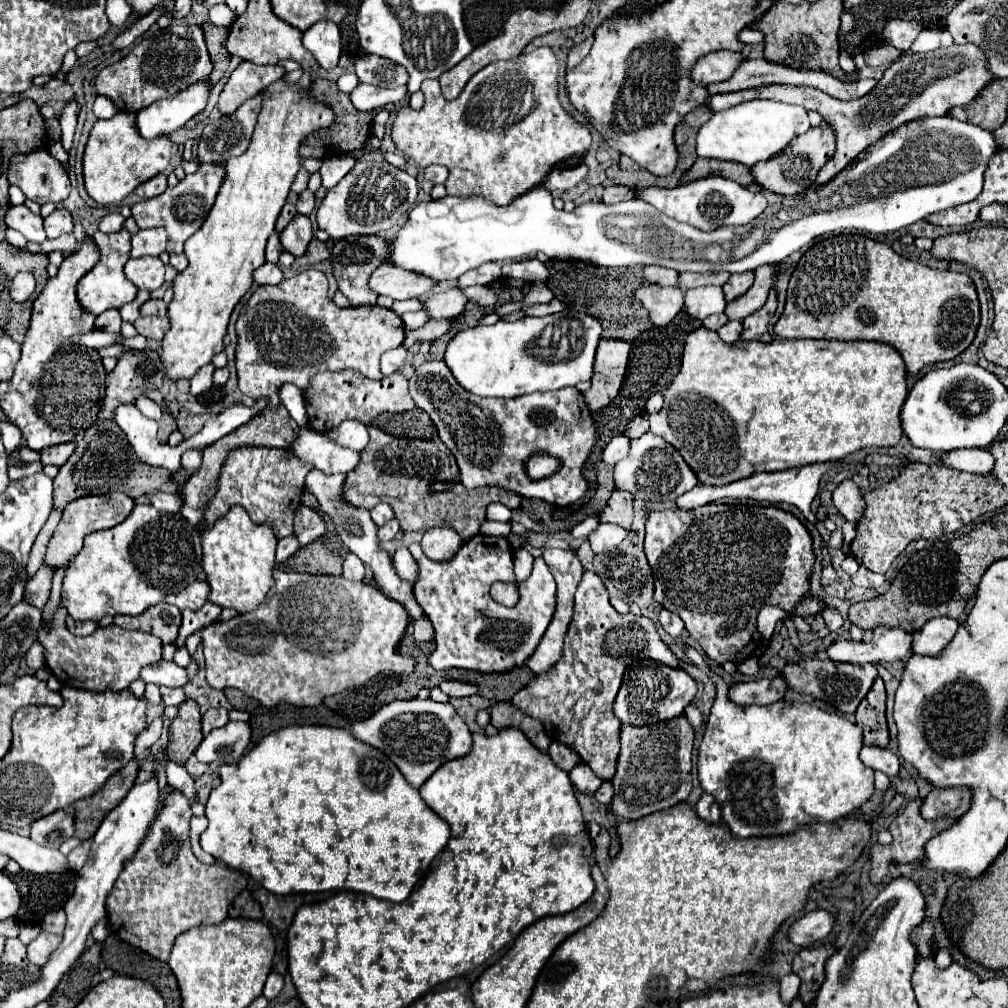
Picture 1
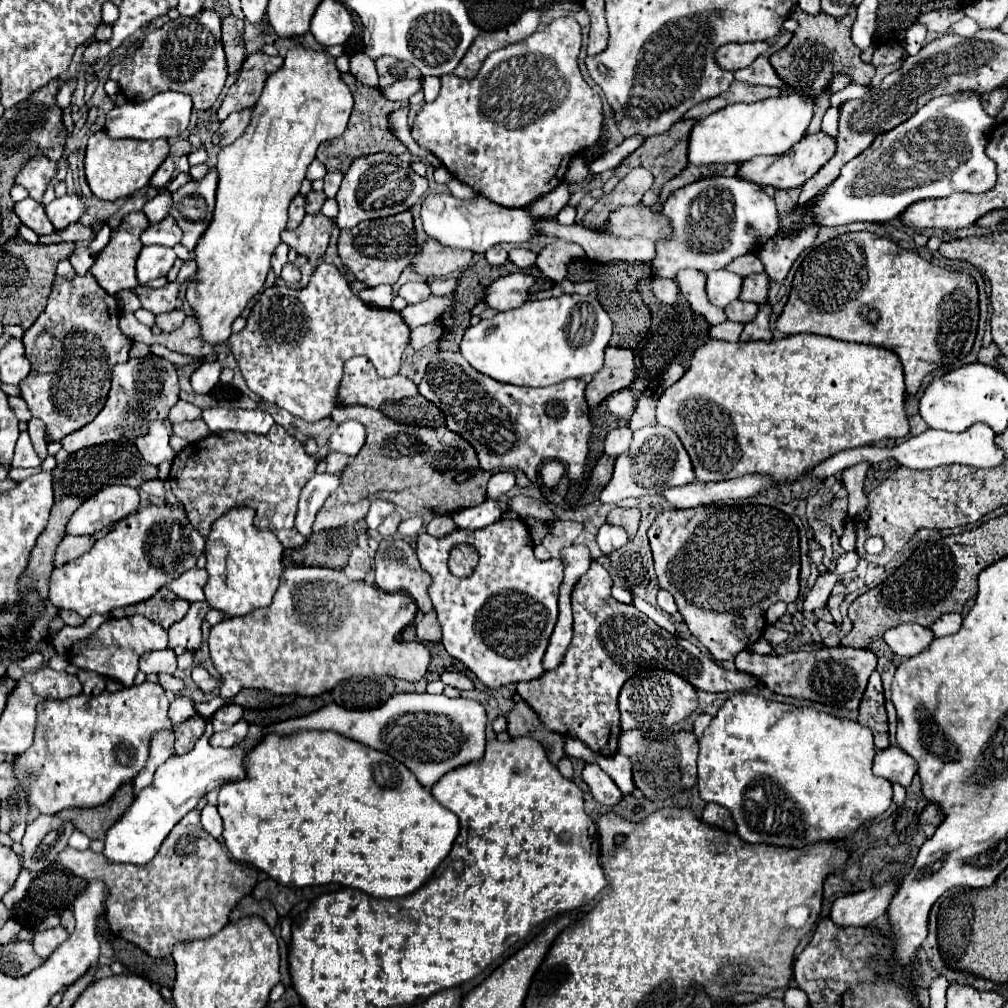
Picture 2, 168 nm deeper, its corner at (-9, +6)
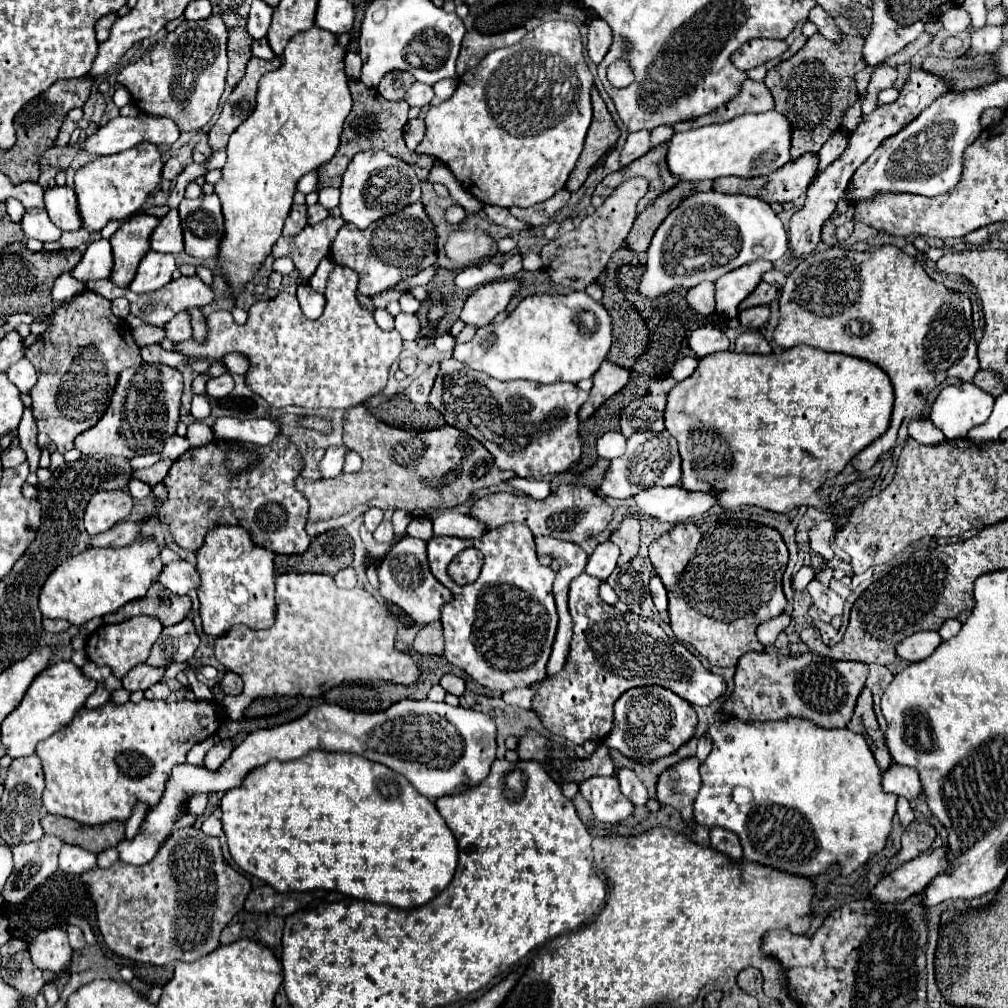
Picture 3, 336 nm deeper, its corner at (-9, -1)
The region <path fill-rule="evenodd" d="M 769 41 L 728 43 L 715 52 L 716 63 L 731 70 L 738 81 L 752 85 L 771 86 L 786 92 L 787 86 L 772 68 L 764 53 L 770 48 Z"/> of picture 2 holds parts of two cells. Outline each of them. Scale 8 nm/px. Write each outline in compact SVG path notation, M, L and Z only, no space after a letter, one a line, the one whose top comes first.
M752 41L746 43L728 43L715 52L716 63L725 70L741 70L753 64L760 55L770 48L769 41Z
M760 55L750 66L736 70L734 72L734 78L747 84L775 87L781 93L787 90L784 81L780 79L774 68L772 68L769 58L763 55Z

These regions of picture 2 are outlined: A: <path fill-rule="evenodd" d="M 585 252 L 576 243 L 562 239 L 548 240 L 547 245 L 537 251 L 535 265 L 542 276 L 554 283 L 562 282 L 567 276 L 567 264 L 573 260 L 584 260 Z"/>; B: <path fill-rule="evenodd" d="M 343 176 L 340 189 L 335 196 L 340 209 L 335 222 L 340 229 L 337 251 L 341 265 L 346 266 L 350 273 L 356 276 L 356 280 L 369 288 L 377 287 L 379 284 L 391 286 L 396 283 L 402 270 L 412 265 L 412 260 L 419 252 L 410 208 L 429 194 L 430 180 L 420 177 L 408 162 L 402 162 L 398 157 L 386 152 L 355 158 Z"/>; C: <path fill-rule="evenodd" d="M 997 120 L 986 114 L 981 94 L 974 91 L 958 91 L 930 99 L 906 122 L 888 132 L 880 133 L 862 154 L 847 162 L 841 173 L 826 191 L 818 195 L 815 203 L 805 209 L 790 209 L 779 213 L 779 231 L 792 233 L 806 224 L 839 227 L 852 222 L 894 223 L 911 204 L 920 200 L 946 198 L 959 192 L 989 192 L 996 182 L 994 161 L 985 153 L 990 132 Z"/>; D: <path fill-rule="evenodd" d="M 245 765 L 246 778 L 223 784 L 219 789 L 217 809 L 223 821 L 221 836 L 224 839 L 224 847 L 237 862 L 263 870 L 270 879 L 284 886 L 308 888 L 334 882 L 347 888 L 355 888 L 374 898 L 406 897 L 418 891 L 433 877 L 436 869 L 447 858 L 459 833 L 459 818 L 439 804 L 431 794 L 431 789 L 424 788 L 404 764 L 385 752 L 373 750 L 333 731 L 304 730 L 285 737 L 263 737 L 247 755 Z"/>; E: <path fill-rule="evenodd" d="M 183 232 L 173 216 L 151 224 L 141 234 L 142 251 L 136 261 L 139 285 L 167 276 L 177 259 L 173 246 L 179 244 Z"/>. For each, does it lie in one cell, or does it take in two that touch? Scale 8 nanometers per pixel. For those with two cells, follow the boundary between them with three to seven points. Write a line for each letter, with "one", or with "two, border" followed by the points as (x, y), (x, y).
A: one
B: two, border (409, 210), (405, 209), (380, 218), (366, 219), (354, 227), (340, 229)
C: one
D: one
E: two, border (143, 245), (160, 244), (171, 247)

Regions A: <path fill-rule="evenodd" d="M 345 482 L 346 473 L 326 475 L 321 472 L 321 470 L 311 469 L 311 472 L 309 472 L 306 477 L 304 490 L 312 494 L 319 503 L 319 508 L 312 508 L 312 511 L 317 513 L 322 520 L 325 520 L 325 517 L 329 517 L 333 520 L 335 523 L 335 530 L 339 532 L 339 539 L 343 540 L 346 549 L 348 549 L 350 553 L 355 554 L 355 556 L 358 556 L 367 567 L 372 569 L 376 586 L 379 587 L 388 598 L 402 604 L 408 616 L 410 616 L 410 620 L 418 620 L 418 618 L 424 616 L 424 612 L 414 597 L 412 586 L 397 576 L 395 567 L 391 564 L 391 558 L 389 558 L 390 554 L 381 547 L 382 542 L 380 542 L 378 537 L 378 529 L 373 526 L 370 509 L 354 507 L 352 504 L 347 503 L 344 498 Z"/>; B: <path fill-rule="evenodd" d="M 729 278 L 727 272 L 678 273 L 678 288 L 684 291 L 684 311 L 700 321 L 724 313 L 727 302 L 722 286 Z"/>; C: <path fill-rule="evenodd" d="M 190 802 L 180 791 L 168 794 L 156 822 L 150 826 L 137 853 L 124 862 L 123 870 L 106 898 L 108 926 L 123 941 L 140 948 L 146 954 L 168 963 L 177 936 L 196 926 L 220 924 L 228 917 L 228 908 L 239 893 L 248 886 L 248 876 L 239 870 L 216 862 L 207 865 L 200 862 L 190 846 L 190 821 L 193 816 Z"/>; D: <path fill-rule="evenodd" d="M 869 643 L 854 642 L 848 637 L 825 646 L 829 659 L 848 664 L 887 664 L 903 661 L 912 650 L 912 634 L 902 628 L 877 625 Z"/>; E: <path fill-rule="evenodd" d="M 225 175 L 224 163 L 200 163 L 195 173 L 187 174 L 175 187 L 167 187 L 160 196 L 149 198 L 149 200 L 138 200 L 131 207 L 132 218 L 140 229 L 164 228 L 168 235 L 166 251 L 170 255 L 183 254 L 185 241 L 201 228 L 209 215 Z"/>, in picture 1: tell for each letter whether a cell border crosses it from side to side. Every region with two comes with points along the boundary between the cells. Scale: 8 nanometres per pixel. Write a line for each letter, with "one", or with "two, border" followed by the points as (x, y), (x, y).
A: one
B: two, border (721, 286), (700, 285), (690, 287), (684, 291)
C: one
D: one
E: one

